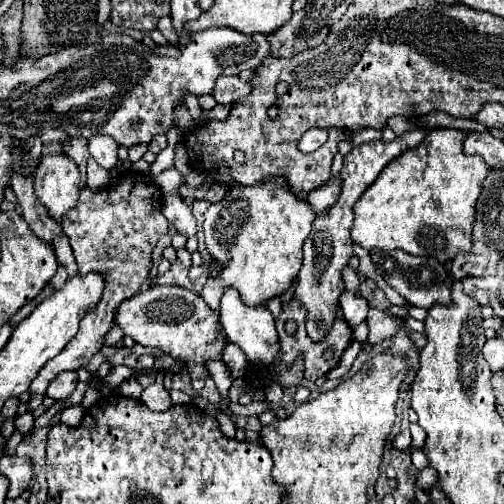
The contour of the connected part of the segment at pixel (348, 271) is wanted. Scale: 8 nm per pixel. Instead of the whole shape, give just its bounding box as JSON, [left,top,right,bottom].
[343,267,359,291]

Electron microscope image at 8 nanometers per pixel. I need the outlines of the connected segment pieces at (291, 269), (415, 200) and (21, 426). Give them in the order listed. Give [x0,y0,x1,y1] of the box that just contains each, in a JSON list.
[[203,181,315,311],[351,129,489,263],[17,413,35,435]]

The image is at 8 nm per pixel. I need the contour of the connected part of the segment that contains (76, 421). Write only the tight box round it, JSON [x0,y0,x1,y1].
[61,407,85,427]

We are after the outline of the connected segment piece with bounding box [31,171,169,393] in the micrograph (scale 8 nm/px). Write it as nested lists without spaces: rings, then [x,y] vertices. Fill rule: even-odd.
[[[129,171],[119,175],[119,183],[113,183],[109,185],[109,189],[101,189],[95,195],[87,187],[83,187],[77,207],[65,213],[61,227],[69,237],[79,273],[87,275],[91,271],[97,271],[105,275],[105,295],[101,297],[99,305],[83,317],[77,335],[65,345],[63,353],[59,353],[59,357],[53,357],[39,371],[39,377],[31,383],[31,393],[45,393],[49,381],[55,379],[57,373],[69,369],[77,371],[85,367],[95,353],[99,353],[105,343],[107,331],[113,327],[117,307],[125,299],[133,297],[139,291],[141,283],[147,279],[151,251],[159,237],[167,233],[169,221],[161,213],[161,191],[155,181],[149,175]]]

